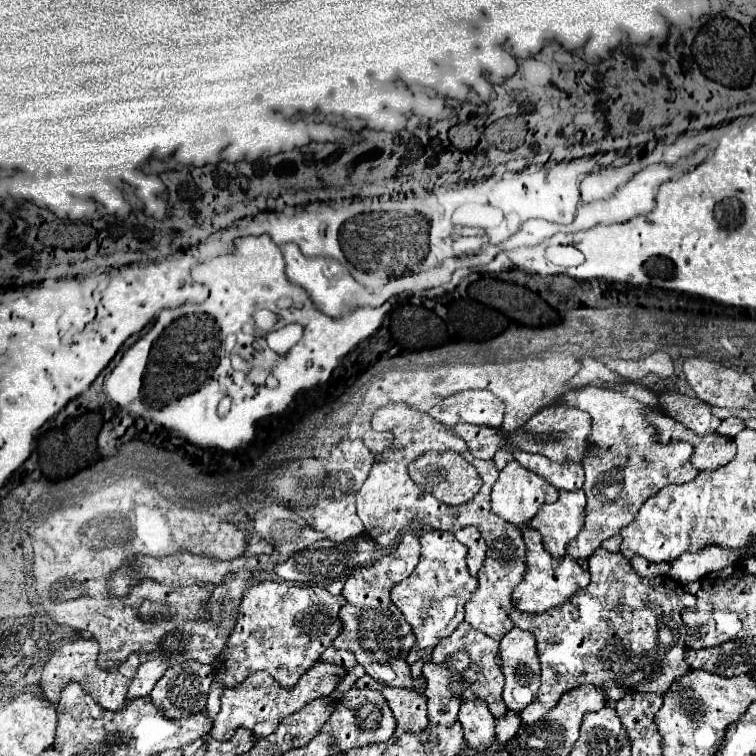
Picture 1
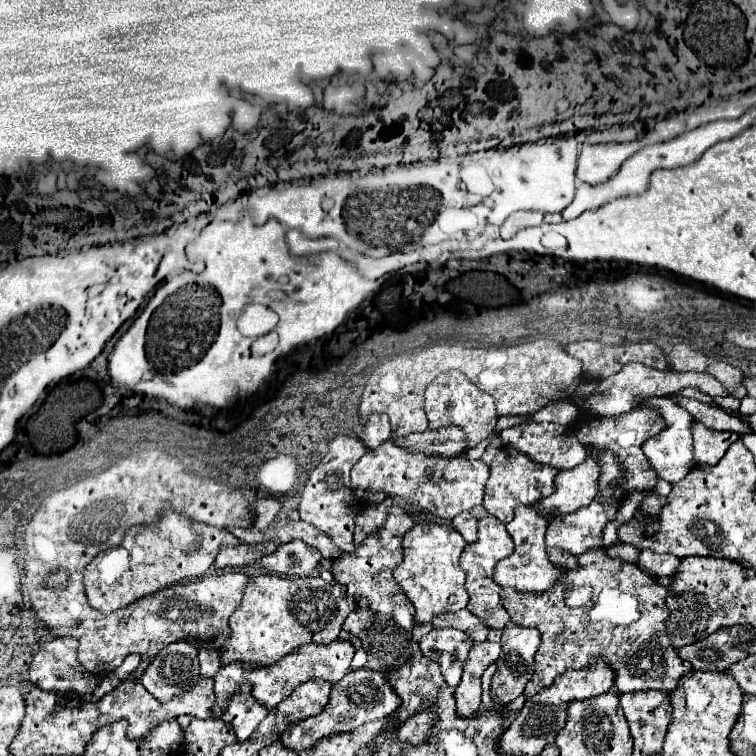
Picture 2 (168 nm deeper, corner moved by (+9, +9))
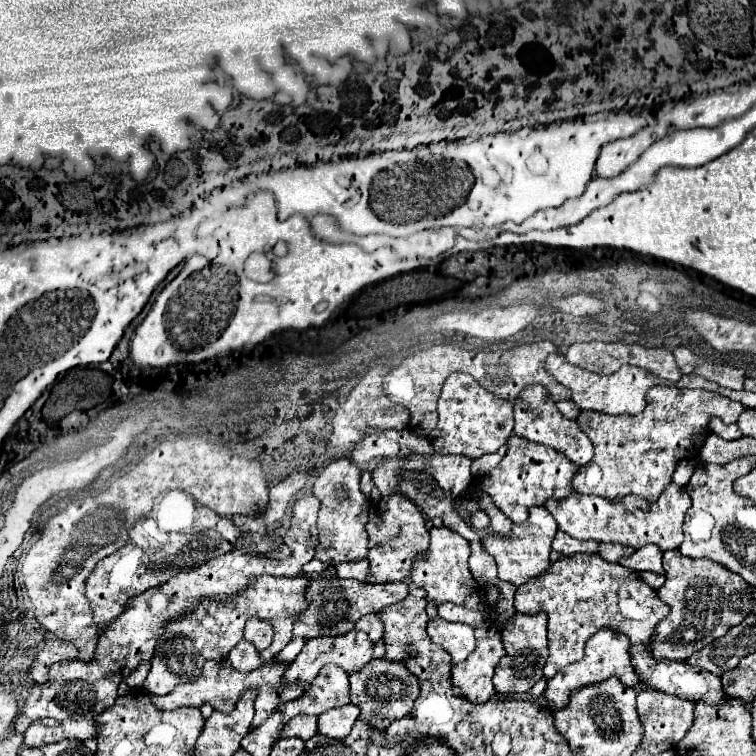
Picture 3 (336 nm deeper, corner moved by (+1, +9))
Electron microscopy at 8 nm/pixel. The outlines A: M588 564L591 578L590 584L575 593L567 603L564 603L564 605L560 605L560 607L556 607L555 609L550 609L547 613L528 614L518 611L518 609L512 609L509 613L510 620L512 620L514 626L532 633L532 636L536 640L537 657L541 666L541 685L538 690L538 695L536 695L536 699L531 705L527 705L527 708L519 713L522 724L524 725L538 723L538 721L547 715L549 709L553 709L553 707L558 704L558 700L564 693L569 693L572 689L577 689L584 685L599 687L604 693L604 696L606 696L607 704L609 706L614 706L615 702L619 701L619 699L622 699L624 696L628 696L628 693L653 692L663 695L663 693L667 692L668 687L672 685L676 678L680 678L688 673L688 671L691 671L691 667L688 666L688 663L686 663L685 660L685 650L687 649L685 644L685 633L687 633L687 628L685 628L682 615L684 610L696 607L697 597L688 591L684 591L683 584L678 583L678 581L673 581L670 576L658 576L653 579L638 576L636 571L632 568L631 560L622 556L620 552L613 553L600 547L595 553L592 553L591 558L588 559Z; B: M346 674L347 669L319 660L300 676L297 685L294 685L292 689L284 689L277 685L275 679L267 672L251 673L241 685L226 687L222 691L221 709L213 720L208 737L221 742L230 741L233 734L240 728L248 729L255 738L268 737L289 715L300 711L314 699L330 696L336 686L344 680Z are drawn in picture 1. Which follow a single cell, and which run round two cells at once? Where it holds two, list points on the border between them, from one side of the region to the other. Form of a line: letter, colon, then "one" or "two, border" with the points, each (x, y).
A: one
B: one

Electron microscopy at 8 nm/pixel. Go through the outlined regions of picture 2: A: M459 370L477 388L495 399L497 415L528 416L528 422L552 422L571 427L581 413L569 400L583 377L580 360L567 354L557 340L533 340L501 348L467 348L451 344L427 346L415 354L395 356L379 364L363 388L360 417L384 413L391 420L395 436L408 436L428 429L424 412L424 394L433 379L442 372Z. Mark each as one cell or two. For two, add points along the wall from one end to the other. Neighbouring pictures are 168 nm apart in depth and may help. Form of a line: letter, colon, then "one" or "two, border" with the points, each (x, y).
A: two, border (568, 400), (565, 398), (549, 401), (530, 415)

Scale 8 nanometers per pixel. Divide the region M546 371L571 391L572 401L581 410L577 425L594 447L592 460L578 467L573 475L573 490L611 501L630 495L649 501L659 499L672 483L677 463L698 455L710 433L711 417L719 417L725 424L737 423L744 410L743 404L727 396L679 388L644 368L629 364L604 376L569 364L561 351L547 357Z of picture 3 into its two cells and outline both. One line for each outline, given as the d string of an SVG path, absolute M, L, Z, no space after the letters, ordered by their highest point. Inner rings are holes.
M563 351L550 354L546 359L546 371L555 377L557 382L569 388L572 401L581 411L600 412L610 415L635 416L647 406L647 392L657 385L672 385L671 381L663 380L638 366L624 365L618 372L608 376L591 373L575 365L569 364L564 358Z
M674 384L651 388L646 399L645 410L635 416L579 413L577 425L591 440L594 456L573 475L571 485L575 492L611 501L630 495L656 501L672 483L677 463L698 455L710 433L711 417L719 417L725 424L737 423L744 410L743 404L727 396L702 389L679 388Z

